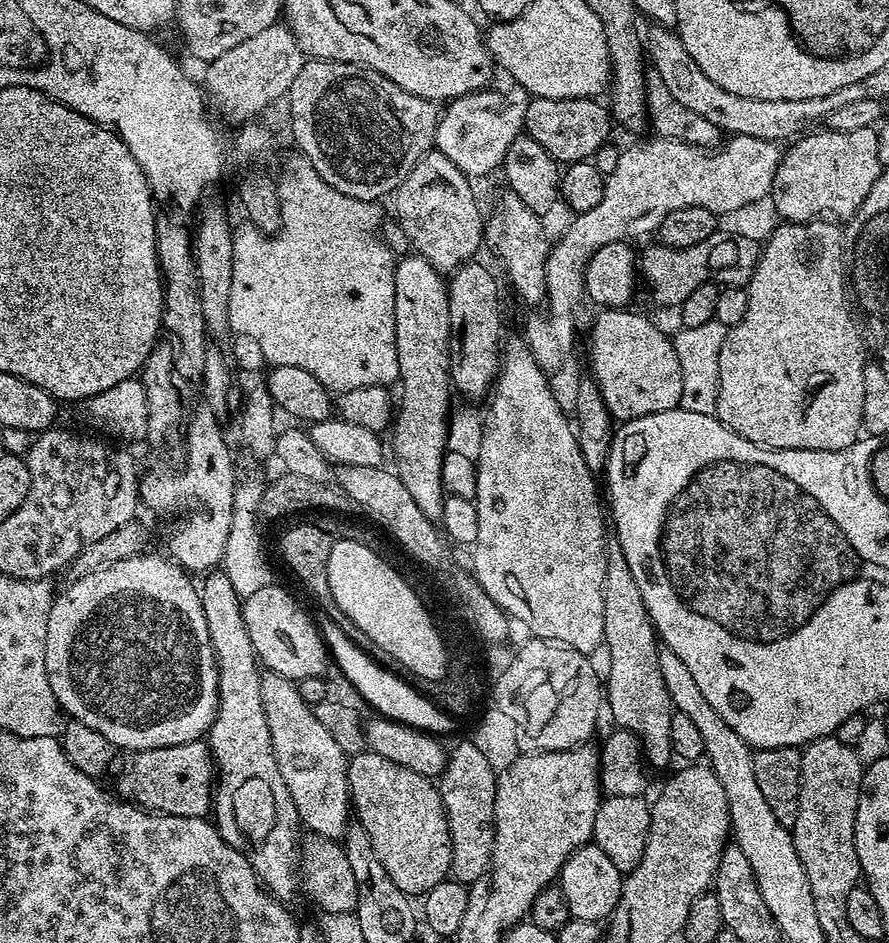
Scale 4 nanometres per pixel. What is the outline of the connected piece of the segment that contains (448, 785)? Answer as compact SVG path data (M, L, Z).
M466 738L454 750L449 751L447 766L438 778L440 797L447 815L448 832L451 835L451 877L465 886L483 879L491 868L494 826L494 794L497 793L497 773L471 739Z

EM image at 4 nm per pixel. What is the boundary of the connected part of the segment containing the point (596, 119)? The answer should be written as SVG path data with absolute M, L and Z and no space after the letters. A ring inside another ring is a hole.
M541 96L529 99L526 106L526 118L524 119L524 132L546 150L561 165L575 164L578 160L588 160L603 144L609 143L608 136L614 129L614 121L609 109L600 105L596 98L542 98Z

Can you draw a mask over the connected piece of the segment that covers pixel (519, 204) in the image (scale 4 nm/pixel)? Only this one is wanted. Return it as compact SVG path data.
M507 190L496 200L492 213L484 221L483 243L496 251L512 288L524 300L543 301L546 297L546 262L550 251L550 239L544 233L541 213L530 210L518 194Z

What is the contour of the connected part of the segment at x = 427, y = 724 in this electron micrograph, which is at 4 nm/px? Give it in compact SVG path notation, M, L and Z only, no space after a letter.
M319 617L318 627L321 635L324 637L324 642L328 647L331 659L336 664L339 670L344 674L345 678L354 686L355 690L378 712L381 717L387 720L398 721L399 724L408 725L411 728L416 728L420 731L429 733L435 736L443 736L453 730L455 717L451 713L438 707L428 696L422 695L417 689L408 681L408 683L378 664L366 651L362 650L341 628L341 626L334 620L326 617Z

